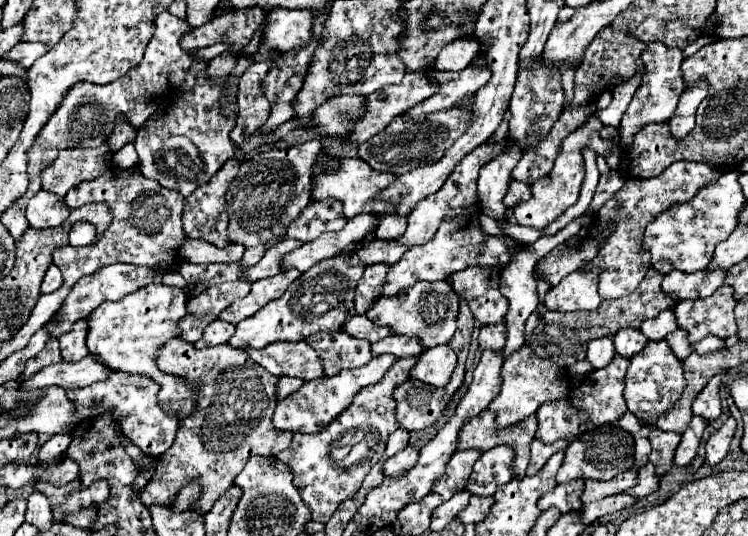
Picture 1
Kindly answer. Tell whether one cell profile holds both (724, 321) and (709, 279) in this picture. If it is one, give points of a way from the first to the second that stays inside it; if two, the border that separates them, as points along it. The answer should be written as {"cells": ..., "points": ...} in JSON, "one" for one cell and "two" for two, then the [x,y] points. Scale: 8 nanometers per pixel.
{"cells":"two","points":[[676,304],[683,302],[684,300],[697,300],[708,298],[708,296],[711,296],[718,288],[720,288],[720,286],[724,285]]}

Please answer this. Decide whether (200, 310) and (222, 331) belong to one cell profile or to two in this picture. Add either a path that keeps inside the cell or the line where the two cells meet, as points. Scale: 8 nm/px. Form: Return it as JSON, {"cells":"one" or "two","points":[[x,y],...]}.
{"cells":"two","points":[[194,344],[201,340],[208,324],[211,324],[216,318],[220,317]]}

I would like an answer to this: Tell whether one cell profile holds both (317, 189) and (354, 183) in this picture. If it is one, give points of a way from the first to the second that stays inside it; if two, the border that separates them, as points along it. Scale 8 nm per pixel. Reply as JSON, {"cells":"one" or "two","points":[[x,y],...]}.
{"cells":"one","points":[[337,182]]}

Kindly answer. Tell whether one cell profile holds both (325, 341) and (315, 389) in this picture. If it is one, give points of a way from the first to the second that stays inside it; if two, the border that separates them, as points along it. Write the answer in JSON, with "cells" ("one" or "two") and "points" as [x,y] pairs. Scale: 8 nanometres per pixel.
{"cells":"two","points":[[325,376],[332,377],[339,375],[341,371],[347,371],[347,369],[364,367],[373,357]]}

